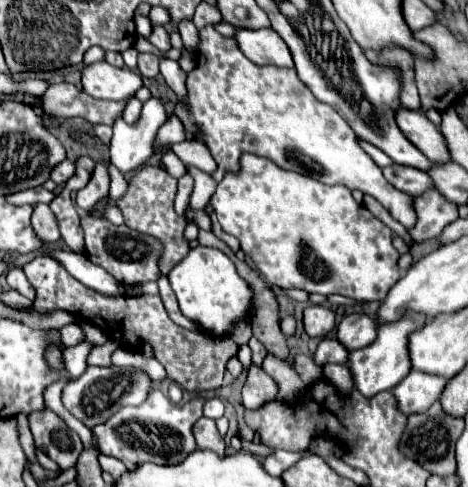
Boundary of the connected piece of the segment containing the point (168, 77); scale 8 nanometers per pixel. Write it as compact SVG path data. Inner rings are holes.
M161 58L159 68L161 68L161 76L169 84L169 88L175 92L177 100L183 100L185 94L187 94L187 90L185 90L187 74L179 68L179 64L175 60L169 60L169 58Z

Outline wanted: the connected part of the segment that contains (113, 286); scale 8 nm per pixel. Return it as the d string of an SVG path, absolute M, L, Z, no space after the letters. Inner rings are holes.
M45 250L45 254L53 256L55 260L59 260L73 278L77 278L81 284L87 284L91 290L103 292L107 296L121 296L121 294L125 294L123 284L117 282L101 266L91 264L85 258L85 254L75 254L75 252L65 252L65 250Z

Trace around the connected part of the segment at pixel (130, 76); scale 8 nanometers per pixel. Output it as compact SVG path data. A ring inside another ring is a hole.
M107 62L85 66L81 84L89 96L101 100L125 100L135 96L135 92L143 86L139 74L131 72L129 68L115 68Z

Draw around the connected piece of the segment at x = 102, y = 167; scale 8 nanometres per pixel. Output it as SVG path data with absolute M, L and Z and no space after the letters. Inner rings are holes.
M97 164L89 184L77 192L77 206L83 210L91 210L97 202L101 202L109 194L109 172L107 164Z

